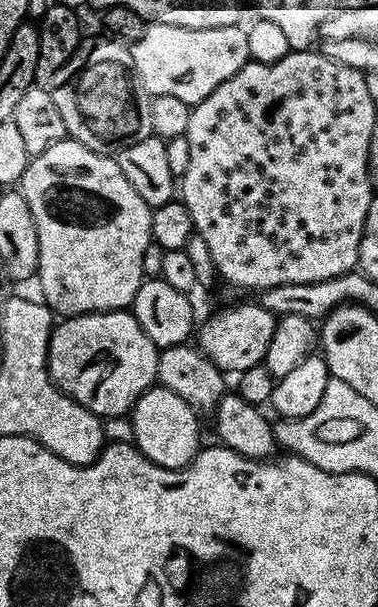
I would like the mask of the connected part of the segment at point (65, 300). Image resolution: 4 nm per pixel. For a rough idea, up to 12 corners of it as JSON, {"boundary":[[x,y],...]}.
{"boundary":[[67,139],[20,182],[58,315],[129,310],[152,209]]}

